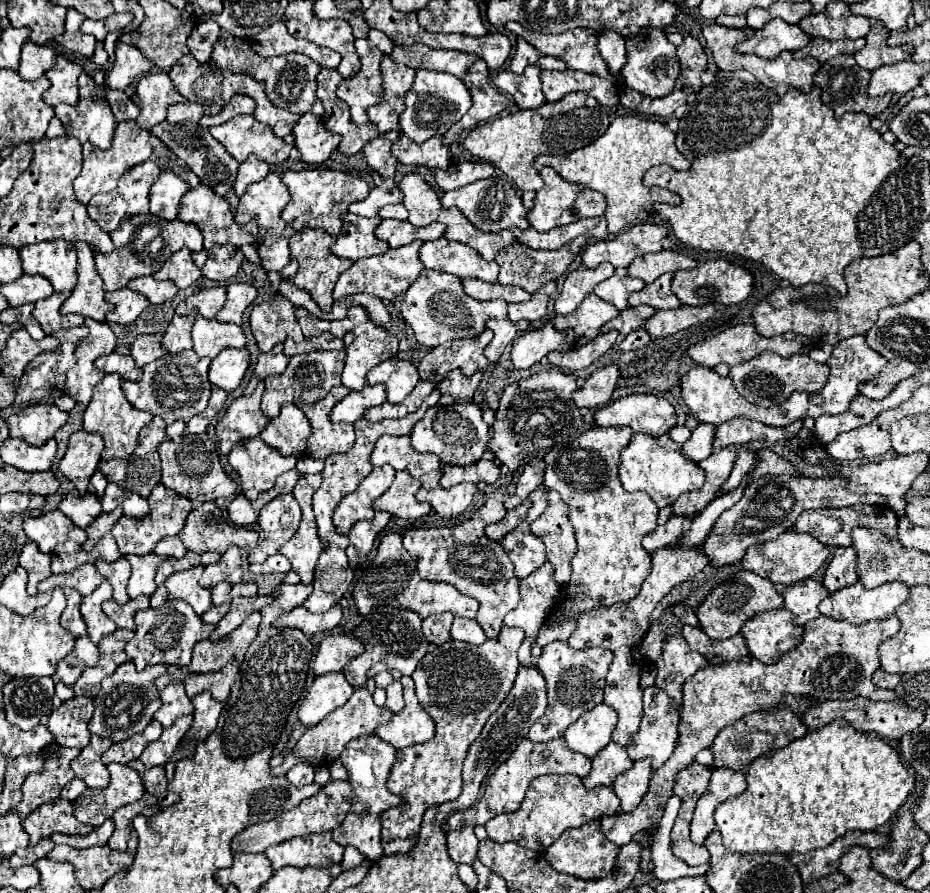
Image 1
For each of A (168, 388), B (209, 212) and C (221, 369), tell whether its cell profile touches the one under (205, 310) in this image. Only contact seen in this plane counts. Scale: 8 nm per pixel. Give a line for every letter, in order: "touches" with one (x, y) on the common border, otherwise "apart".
A: apart
B: apart
C: apart

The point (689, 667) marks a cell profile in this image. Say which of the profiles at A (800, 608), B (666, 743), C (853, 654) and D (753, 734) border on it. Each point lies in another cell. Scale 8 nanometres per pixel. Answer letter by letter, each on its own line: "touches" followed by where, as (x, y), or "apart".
A: apart
B: touches (666, 692)
C: touches (688, 677)
D: apart

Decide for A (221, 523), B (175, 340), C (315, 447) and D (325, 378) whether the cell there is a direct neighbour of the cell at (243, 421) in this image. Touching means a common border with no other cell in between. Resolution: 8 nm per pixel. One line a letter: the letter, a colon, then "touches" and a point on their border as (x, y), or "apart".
A: apart
B: apart
C: apart
D: touches (261, 400)

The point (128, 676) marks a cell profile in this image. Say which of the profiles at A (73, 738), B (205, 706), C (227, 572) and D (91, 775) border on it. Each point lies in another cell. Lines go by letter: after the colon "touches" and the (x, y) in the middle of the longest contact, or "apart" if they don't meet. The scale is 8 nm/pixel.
A: touches (91, 717)
B: apart
C: apart
D: touches (103, 737)

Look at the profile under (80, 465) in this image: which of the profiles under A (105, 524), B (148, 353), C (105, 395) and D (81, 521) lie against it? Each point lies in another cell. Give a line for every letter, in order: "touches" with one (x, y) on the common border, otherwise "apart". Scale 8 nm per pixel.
A: apart
B: apart
C: touches (101, 437)
D: touches (78, 491)

